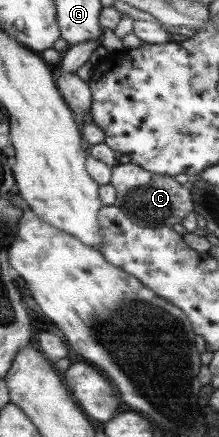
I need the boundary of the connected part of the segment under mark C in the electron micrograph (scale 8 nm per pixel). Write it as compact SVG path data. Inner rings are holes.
M132 162L118 163L112 168L111 184L116 188L116 207L140 226L172 227L177 223L182 224L189 213L194 212L195 202L192 201L189 186L178 183L173 177L149 172Z

